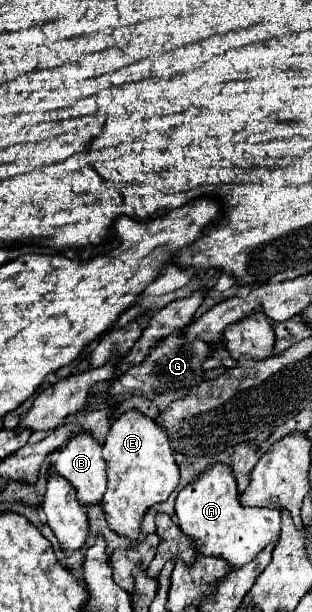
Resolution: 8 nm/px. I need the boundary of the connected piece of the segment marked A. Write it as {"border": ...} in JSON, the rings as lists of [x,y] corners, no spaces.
{"border":[[[216,462],[202,470],[176,498],[176,518],[182,532],[196,540],[198,552],[222,556],[230,566],[250,562],[262,548],[280,536],[280,512],[274,508],[246,508],[236,490],[236,478],[230,464]]]}

